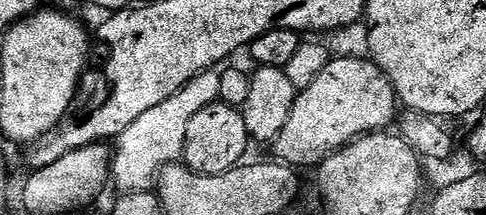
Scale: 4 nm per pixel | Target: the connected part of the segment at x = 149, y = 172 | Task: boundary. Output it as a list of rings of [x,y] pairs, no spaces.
[[[218,68],[197,75],[197,79],[189,79],[177,95],[169,95],[165,103],[145,111],[114,142],[111,158],[111,181],[119,188],[120,194],[145,193],[156,188],[159,172],[166,165],[176,164],[183,156],[185,147],[185,131],[189,131],[189,122],[193,115],[201,111],[201,107],[209,107],[219,101],[221,91],[220,70]]]

